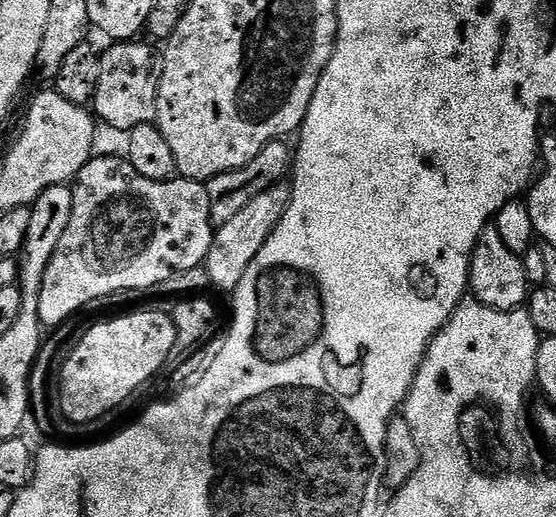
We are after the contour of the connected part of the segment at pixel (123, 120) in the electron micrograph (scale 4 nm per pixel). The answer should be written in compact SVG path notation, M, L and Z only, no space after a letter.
M113 42L106 52L100 53L99 82L91 101L96 119L121 134L127 134L135 126L152 124L157 118L161 56L152 43L137 43L141 42Z

